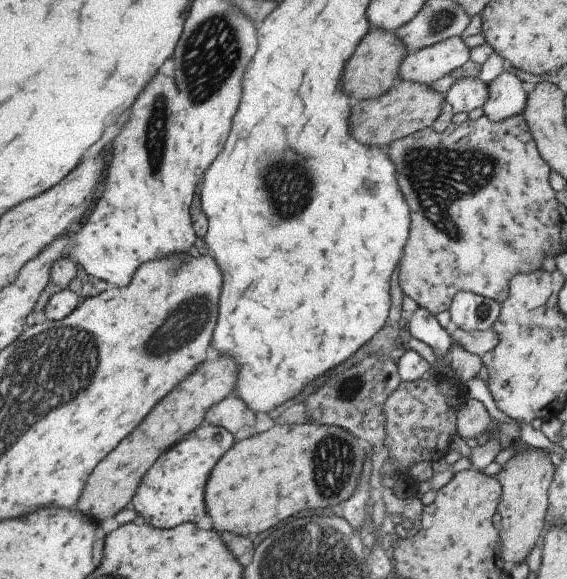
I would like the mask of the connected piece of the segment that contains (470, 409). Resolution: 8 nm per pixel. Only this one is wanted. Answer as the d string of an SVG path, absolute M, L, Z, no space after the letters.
M469 399L464 402L457 419L457 432L461 439L476 439L485 434L489 429L492 416L488 414L486 406L477 399Z

